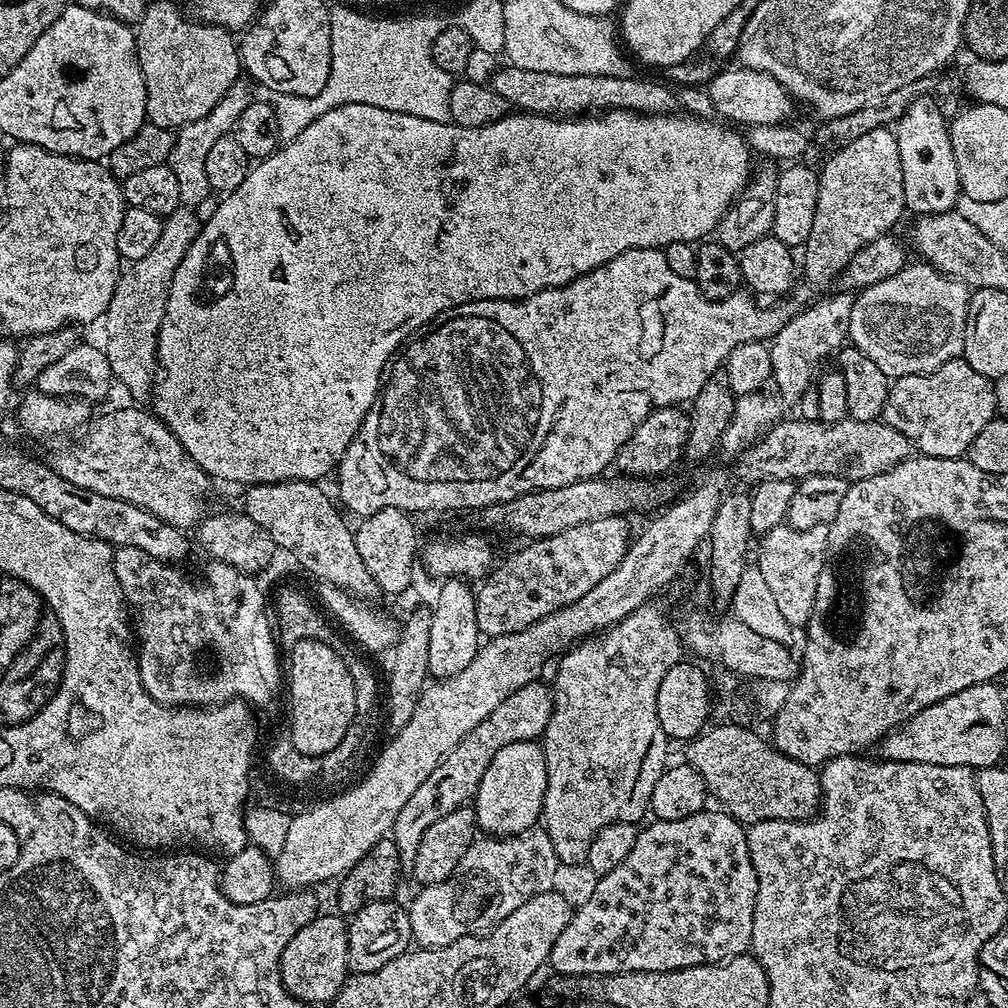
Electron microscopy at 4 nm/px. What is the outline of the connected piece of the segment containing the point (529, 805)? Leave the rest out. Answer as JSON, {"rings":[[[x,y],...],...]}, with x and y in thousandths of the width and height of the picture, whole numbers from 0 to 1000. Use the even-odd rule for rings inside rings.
{"rings":[[[533,735],[510,736],[486,755],[482,768],[470,791],[472,819],[477,826],[490,830],[512,829],[533,820],[540,804],[540,789],[544,779],[544,765],[540,743]]]}

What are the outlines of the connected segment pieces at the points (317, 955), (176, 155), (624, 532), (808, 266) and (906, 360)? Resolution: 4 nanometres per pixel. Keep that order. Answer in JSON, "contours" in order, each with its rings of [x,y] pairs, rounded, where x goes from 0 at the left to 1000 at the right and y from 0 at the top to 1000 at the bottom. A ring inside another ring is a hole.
{"contours":[[[[314,907],[307,917],[300,919],[288,935],[278,951],[278,969],[284,982],[303,998],[324,997],[339,982],[347,967],[345,958],[345,919],[342,910],[336,907],[321,909]]],[[[235,81],[220,95],[220,101],[204,113],[204,117],[196,117],[196,121],[182,123],[175,131],[175,140],[173,149],[169,149],[166,163],[169,169],[173,169],[173,174],[177,177],[177,192],[179,201],[183,204],[195,204],[205,196],[206,190],[211,189],[208,177],[204,173],[204,156],[214,150],[216,137],[226,135],[231,130],[240,117],[240,109],[244,109],[246,103],[251,102],[252,95],[248,88],[242,84],[242,81]]],[[[619,512],[593,514],[593,518],[558,526],[558,530],[529,535],[521,539],[521,544],[506,549],[497,560],[495,557],[471,584],[477,632],[522,625],[522,621],[573,597],[577,589],[589,585],[623,549],[625,531],[621,517]]],[[[882,127],[863,129],[841,145],[824,152],[819,163],[813,170],[812,201],[809,204],[807,227],[797,243],[796,270],[808,282],[828,279],[839,261],[857,244],[876,233],[898,213],[898,188],[896,186],[895,161],[892,156],[888,132]]],[[[916,260],[902,261],[887,276],[871,280],[862,286],[853,287],[843,312],[841,337],[844,344],[855,347],[875,371],[882,375],[890,373],[913,373],[925,369],[938,359],[955,354],[956,332],[958,331],[958,312],[960,311],[960,283],[945,274],[938,274],[930,266]]]]}

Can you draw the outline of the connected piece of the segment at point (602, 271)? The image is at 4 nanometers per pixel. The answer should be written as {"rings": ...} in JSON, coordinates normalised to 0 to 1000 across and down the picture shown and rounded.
{"rings":[[[626,246],[617,252],[613,252],[613,256],[609,256],[605,260],[601,260],[597,264],[593,264],[588,270],[582,270],[580,274],[575,274],[569,280],[559,282],[553,286],[543,286],[529,294],[523,294],[521,298],[468,298],[464,302],[455,302],[453,306],[443,306],[438,312],[435,312],[427,318],[426,321],[416,325],[414,329],[410,329],[400,341],[397,342],[397,348],[389,354],[386,362],[381,367],[381,372],[377,378],[377,390],[373,393],[373,398],[367,403],[367,407],[363,411],[363,415],[359,419],[359,423],[355,427],[355,431],[347,438],[347,442],[343,446],[343,450],[337,455],[335,461],[335,469],[337,468],[337,496],[336,499],[342,505],[353,511],[353,514],[360,514],[371,510],[380,504],[398,504],[400,508],[406,510],[414,510],[413,508],[456,508],[459,504],[473,504],[479,506],[490,502],[491,500],[501,500],[510,494],[514,494],[523,488],[533,488],[533,486],[542,486],[543,484],[553,484],[554,482],[565,482],[565,478],[573,478],[574,476],[586,476],[588,472],[596,471],[600,467],[599,463],[602,460],[606,461],[610,457],[613,446],[621,438],[621,435],[625,435],[625,431],[629,431],[629,427],[634,423],[646,409],[650,409],[653,405],[666,405],[668,403],[679,403],[688,397],[688,394],[696,387],[696,383],[701,381],[701,377],[710,368],[716,365],[722,352],[732,343],[736,343],[745,337],[753,337],[755,339],[765,338],[767,333],[772,331],[772,327],[776,327],[776,323],[780,323],[780,319],[788,313],[787,307],[782,307],[780,303],[774,302],[778,300],[770,300],[767,306],[757,306],[754,302],[749,302],[745,298],[747,295],[741,289],[735,288],[727,292],[719,298],[701,298],[699,294],[692,288],[689,278],[682,278],[676,276],[674,272],[669,272],[669,268],[665,268],[665,263],[661,260],[658,249],[654,246]]]}

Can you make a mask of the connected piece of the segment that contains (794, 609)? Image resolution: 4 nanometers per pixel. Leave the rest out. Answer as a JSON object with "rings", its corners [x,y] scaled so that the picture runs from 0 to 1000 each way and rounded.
{"rings":[[[776,519],[771,522],[768,526],[764,526],[763,528],[757,529],[755,538],[752,540],[752,548],[754,544],[754,557],[752,557],[752,563],[754,568],[756,569],[756,573],[760,573],[760,581],[764,581],[764,589],[768,589],[768,597],[772,600],[772,606],[776,608],[776,613],[780,613],[780,617],[782,618],[783,624],[790,625],[790,623],[797,624],[804,612],[806,612],[808,606],[808,596],[810,595],[810,586],[812,585],[812,581],[815,578],[815,569],[816,565],[819,563],[819,549],[820,549],[820,540],[821,540],[821,521],[812,521],[808,522],[807,525],[802,526],[792,526],[786,523],[783,523],[781,519]]]}

